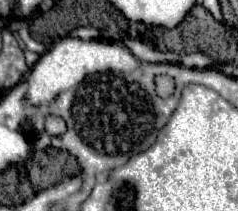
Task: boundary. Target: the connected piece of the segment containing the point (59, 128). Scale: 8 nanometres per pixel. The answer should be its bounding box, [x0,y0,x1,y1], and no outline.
[45,115,67,137]

